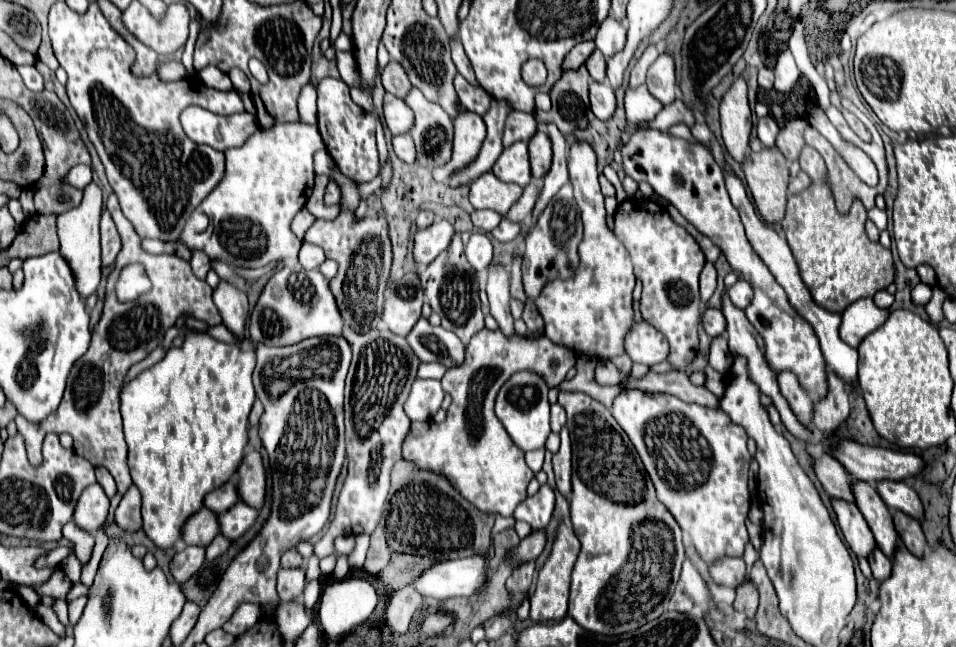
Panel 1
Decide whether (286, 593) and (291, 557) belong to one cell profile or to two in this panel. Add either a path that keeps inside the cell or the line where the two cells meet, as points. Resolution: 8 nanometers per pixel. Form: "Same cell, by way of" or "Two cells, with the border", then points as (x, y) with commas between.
Two cells, with the border (281, 567), (287, 569), (305, 567)

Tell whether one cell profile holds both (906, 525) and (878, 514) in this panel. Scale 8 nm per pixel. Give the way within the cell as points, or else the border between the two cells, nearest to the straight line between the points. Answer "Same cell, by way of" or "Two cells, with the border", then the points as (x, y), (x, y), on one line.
Two cells, with the border (892, 510), (891, 513), (894, 528), (896, 529), (898, 536), (900, 537), (901, 543)

